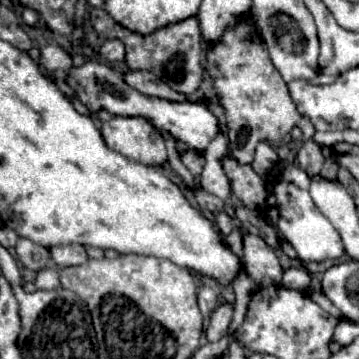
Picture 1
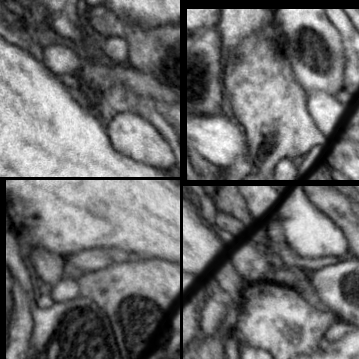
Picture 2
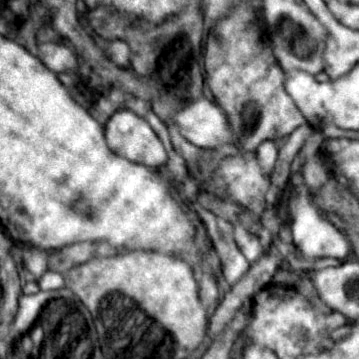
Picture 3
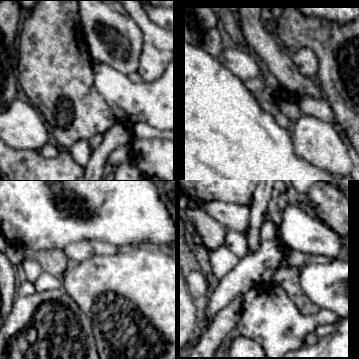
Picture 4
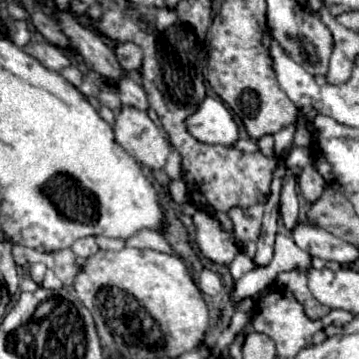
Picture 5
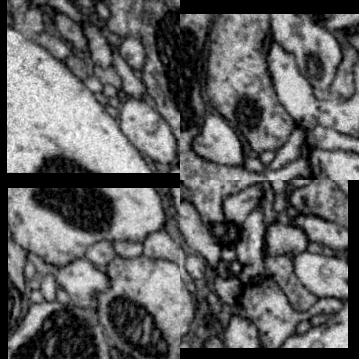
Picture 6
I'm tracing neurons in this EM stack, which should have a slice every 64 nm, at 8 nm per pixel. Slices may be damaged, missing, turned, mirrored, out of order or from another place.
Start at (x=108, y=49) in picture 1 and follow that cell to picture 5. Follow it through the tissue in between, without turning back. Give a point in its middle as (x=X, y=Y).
(x=131, y=55)

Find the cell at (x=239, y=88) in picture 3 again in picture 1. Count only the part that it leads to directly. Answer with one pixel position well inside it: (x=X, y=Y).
(x=258, y=107)

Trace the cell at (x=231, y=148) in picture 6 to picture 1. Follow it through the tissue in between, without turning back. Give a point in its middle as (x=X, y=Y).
(x=102, y=89)

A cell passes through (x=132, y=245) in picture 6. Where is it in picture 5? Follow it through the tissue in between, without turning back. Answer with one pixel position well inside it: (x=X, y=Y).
(x=103, y=242)

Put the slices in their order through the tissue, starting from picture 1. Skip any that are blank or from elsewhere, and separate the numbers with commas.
1, 2, 3, 4, 5, 6

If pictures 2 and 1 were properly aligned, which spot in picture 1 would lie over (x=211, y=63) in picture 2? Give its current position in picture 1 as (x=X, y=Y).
(x=193, y=46)

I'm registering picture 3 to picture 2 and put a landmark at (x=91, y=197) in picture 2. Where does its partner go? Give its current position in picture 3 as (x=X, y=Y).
(x=75, y=193)

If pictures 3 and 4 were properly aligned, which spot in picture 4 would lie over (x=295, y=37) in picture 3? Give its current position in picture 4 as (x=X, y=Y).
(x=108, y=38)

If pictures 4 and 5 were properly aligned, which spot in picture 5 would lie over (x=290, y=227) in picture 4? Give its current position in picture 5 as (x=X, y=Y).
(x=299, y=234)

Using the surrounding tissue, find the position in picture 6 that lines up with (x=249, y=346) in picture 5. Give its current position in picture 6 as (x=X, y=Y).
(x=233, y=336)

